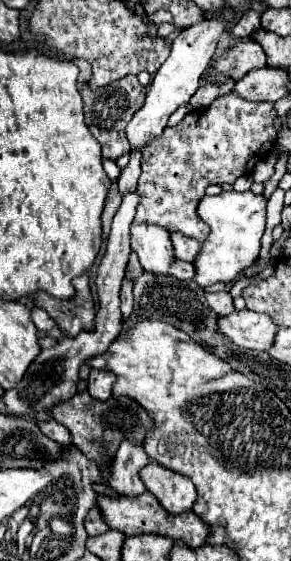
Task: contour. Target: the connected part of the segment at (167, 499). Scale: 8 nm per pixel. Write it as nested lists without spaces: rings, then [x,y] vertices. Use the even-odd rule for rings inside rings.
[[[150,462],[140,470],[140,478],[146,490],[158,498],[158,502],[164,506],[166,512],[182,514],[192,510],[196,490],[186,476],[174,474],[172,470],[166,470],[164,466]]]

